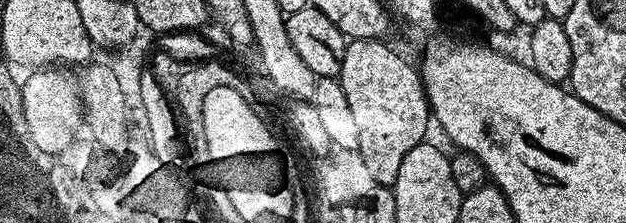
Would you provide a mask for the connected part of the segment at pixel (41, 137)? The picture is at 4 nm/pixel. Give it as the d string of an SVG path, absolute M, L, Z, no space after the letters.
M36 68L28 79L23 79L22 108L26 112L26 124L30 128L30 136L47 154L63 155L63 150L72 146L76 133L82 130L82 107L77 83L67 78L60 68Z

